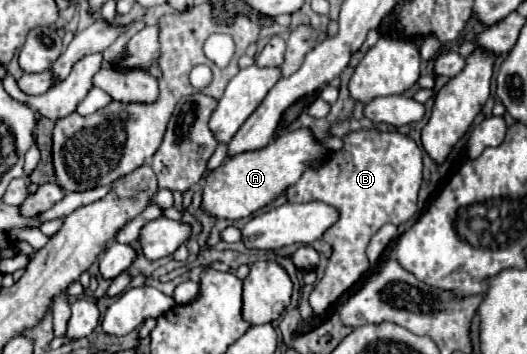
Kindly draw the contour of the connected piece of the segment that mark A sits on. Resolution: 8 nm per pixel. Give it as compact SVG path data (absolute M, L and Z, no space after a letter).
M308 128L280 134L276 140L272 140L268 146L260 150L236 154L204 178L202 210L214 218L224 218L224 220L246 218L252 212L270 204L288 186L298 182L306 166L310 166L314 158L322 158L322 154L326 154L326 150L314 140Z

